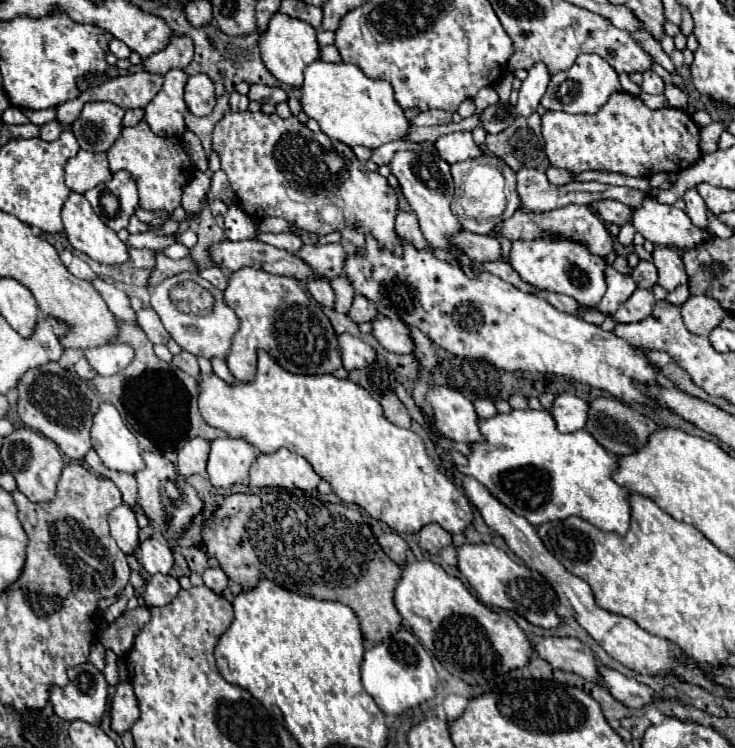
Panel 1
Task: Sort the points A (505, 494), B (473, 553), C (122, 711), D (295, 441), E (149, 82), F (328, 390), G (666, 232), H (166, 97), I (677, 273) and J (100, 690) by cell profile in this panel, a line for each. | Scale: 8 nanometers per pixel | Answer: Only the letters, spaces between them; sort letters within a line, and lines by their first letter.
A
B
C
D F
E
G
H
I
J

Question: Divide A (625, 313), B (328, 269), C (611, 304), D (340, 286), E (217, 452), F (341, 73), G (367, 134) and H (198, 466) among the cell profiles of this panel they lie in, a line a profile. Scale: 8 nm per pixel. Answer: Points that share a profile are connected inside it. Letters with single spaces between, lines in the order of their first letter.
A
B
C
D
E
F G
H

